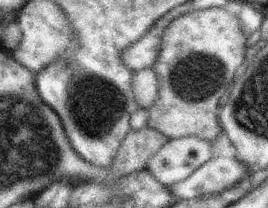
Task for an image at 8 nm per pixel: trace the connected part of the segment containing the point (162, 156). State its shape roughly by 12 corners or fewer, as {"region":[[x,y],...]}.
{"region":[[194,136],[164,140],[146,168],[177,182],[214,155]]}

